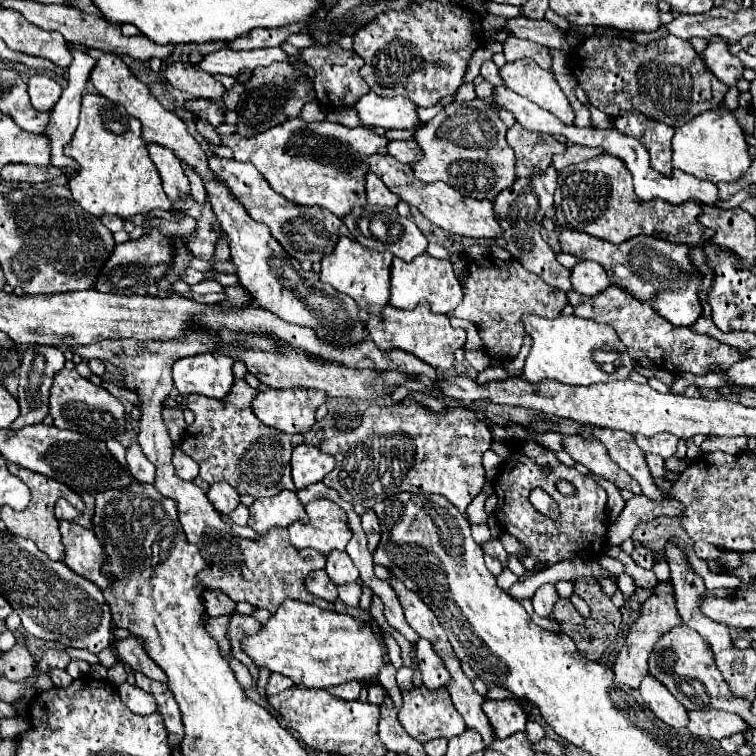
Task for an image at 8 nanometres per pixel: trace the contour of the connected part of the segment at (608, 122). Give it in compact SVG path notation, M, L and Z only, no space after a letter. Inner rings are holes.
M587 104L587 108L589 108L589 112L591 112L591 122L593 122L593 126L597 126L597 128L613 128L613 120L611 120L605 112L601 112L601 110L595 108L593 104Z

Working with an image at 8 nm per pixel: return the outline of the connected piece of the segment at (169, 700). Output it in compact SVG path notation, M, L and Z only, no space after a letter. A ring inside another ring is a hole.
M135 672L135 682L141 690L155 694L155 700L159 704L159 714L163 716L167 732L169 732L169 744L179 746L179 742L183 740L183 722L181 722L181 712L177 708L177 702L171 696L171 690L167 688L167 684L155 682L139 672Z

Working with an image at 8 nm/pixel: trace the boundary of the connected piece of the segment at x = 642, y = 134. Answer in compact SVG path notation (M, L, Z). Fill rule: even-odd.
M621 112L615 118L615 128L627 136L637 138L649 150L651 166L663 176L671 176L671 138L675 134L675 128L663 122L655 122L641 112Z

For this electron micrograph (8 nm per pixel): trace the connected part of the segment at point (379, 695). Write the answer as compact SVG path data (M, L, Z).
M371 684L369 686L369 702L371 704L383 704L385 698L387 698L387 690L381 684Z

